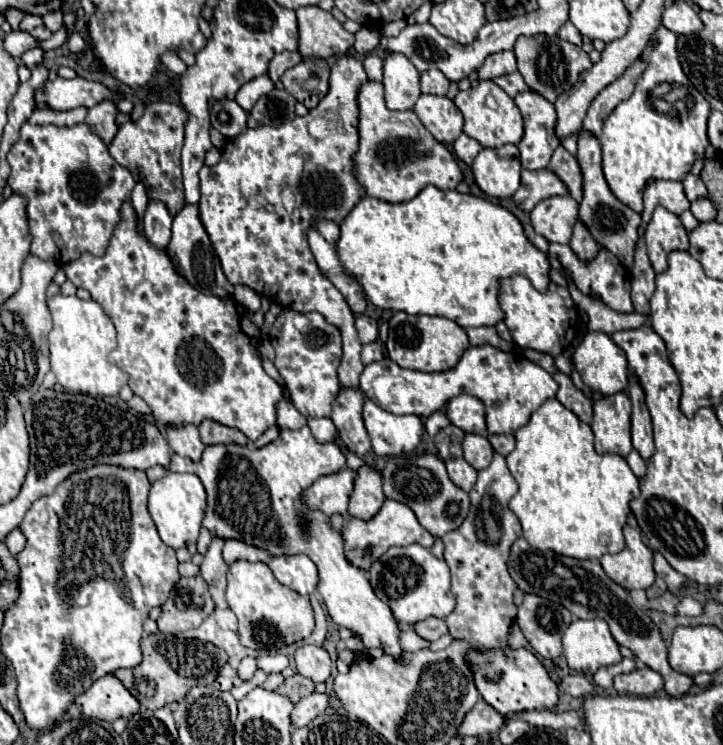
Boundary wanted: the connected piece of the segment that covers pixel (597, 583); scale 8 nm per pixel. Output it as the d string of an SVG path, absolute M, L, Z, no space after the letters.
M520 537L512 545L508 569L510 569L512 579L524 593L534 593L534 595L558 601L564 607L568 607L572 615L576 615L578 619L586 619L590 617L590 613L594 617L602 617L608 623L618 645L628 647L644 665L648 665L650 669L662 675L664 691L670 697L682 697L690 691L692 677L674 671L668 663L668 657L666 657L668 647L662 639L660 627L650 619L650 615L644 609L634 605L630 593L624 587L608 579L608 575L602 571L598 561L590 561L590 559L580 561L580 559L556 555L552 551L536 551L534 547L526 543L524 537Z

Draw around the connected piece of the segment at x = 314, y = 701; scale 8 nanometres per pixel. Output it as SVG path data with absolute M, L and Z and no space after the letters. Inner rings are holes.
M312 693L310 697L302 699L296 703L292 711L292 725L304 727L308 725L314 717L322 715L330 705L330 695L328 693Z

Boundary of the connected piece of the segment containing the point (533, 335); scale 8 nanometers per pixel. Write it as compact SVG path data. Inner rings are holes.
M510 277L500 281L500 307L506 313L504 323L508 325L512 339L522 349L536 349L540 353L548 353L552 357L558 357L564 353L574 337L574 323L578 317L578 307L572 301L566 287L558 287L556 283L550 283L546 293L540 293L534 289L534 285L522 277Z

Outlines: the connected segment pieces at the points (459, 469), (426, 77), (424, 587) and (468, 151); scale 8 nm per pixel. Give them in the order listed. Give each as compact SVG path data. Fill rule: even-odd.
M450 459L446 461L446 469L448 469L448 475L452 479L452 483L456 483L462 491L470 491L476 483L476 475L478 471L464 459Z
M424 71L422 73L422 93L432 93L432 95L446 95L450 87L450 79L442 71Z
M408 545L408 547L390 547L368 571L370 585L380 601L388 603L396 621L414 625L428 617L448 617L454 607L456 599L450 591L450 567L444 559L432 555L430 549L422 545Z
M464 133L454 141L454 151L466 165L472 165L474 157L480 153L480 149L482 149L482 145L476 139L470 139Z

